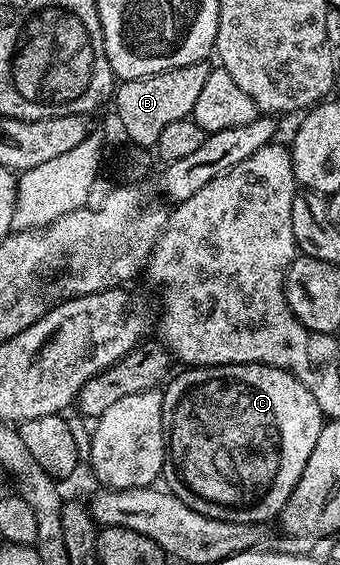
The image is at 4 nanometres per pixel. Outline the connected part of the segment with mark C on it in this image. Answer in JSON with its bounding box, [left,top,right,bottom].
[162,365,324,525]

